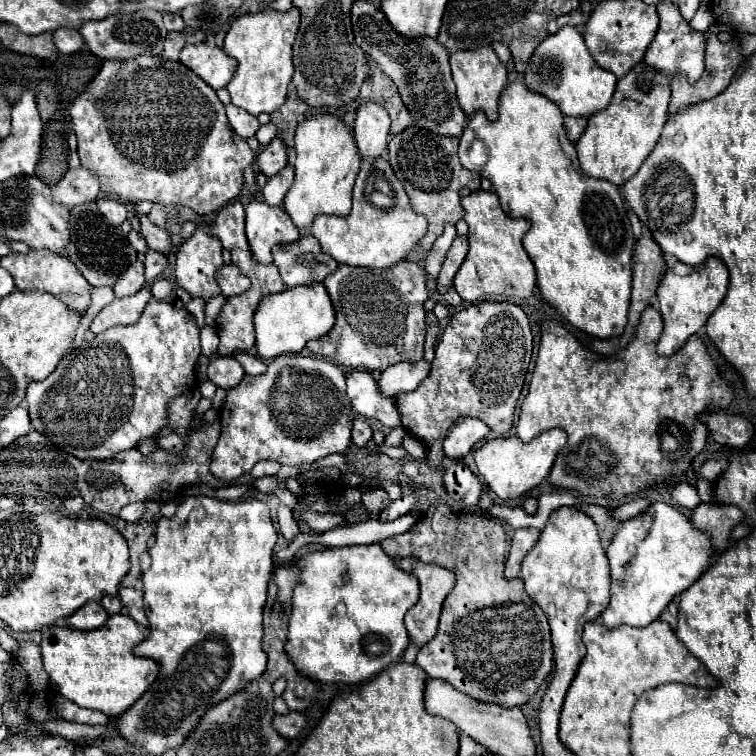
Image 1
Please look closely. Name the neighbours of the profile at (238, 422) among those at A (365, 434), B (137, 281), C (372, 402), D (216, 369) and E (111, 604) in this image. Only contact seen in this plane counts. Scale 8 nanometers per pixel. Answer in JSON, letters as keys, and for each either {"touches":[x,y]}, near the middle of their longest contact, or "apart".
{"A":{"touches":[351,432]},"B":"apart","C":{"touches":[347,396]},"D":{"touches":[237,384]},"E":"apart"}

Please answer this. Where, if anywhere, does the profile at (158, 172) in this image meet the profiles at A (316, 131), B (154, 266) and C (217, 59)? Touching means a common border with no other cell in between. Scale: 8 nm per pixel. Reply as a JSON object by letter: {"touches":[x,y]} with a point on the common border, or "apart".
{"A":"apart","B":"apart","C":{"touches":[197,74]}}

